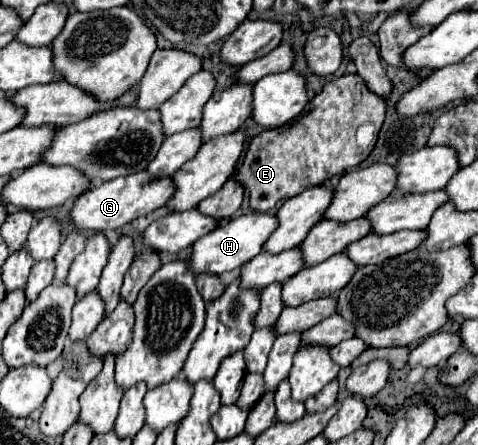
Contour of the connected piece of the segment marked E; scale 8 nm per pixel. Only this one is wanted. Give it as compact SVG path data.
M344 74L330 80L322 92L312 98L312 104L312 110L302 112L294 124L264 130L252 138L244 164L232 178L250 190L250 204L254 210L268 212L278 200L292 198L308 186L320 186L332 176L358 166L372 152L374 144L366 148L358 144L356 130L372 120L376 134L386 114L386 100L370 92L358 74Z

